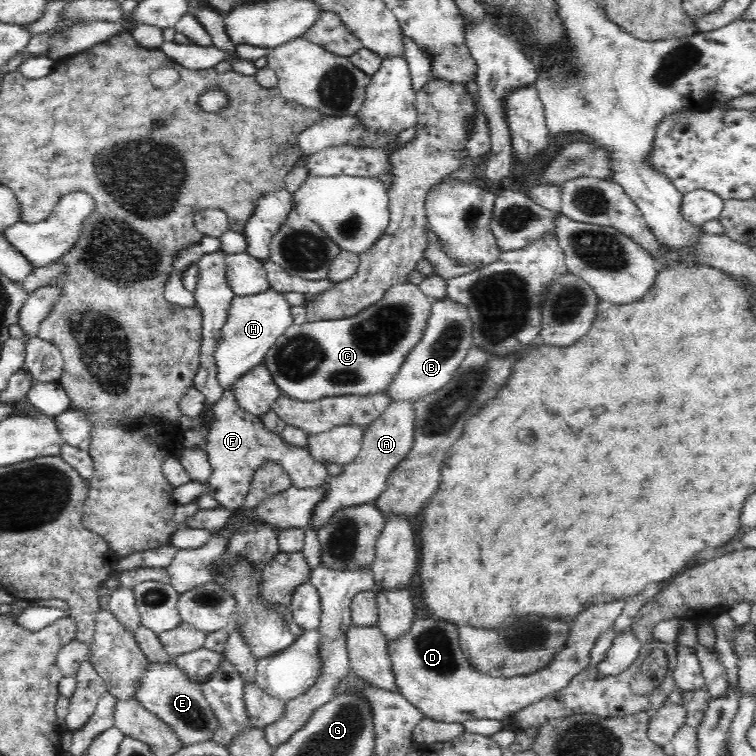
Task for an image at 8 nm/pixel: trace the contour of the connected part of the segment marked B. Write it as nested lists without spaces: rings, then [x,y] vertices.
[[[432,300],[432,316],[424,339],[410,352],[385,394],[392,403],[414,404],[448,384],[472,347],[472,323],[468,313],[453,300]]]

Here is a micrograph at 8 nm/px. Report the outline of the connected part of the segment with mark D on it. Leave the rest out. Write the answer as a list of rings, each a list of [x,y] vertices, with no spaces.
[[[620,597],[579,612],[570,621],[570,634],[564,648],[557,652],[550,664],[526,673],[526,676],[490,676],[489,673],[478,671],[462,650],[456,623],[438,616],[420,618],[414,621],[410,632],[389,642],[388,653],[399,693],[414,704],[425,718],[436,721],[462,723],[473,719],[502,720],[569,686],[570,681],[589,666],[589,654],[596,639],[613,626],[629,601],[629,597]]]

